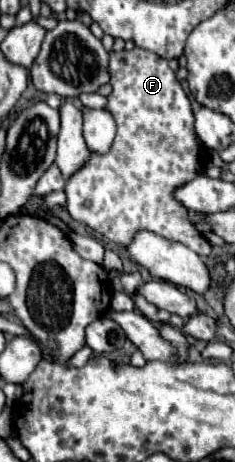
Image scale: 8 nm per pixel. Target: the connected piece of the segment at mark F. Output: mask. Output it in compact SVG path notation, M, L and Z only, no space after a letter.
M134 47L132 51L112 51L110 53L110 85L114 87L112 95L108 97L108 111L116 119L118 131L116 139L112 143L112 149L106 155L90 155L90 161L74 173L74 177L66 183L66 207L70 215L98 231L100 235L108 237L110 241L116 241L120 245L128 245L132 241L132 235L138 229L148 229L160 237L166 237L170 241L184 243L192 251L196 251L200 257L210 255L210 243L194 229L192 223L186 221L186 209L172 197L172 191L194 179L200 169L204 167L206 149L202 147L200 139L194 133L194 115L190 107L190 99L176 81L174 71L168 67L168 61L146 51L140 47Z

